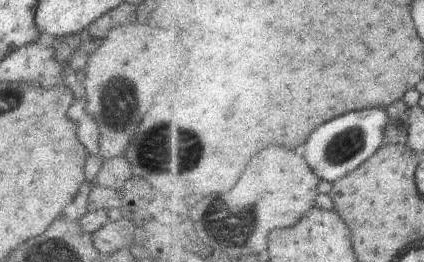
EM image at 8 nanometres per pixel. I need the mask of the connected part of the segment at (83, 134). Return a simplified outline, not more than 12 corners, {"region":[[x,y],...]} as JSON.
{"region":[[77,92],[67,116],[89,155],[99,155],[99,131]]}

